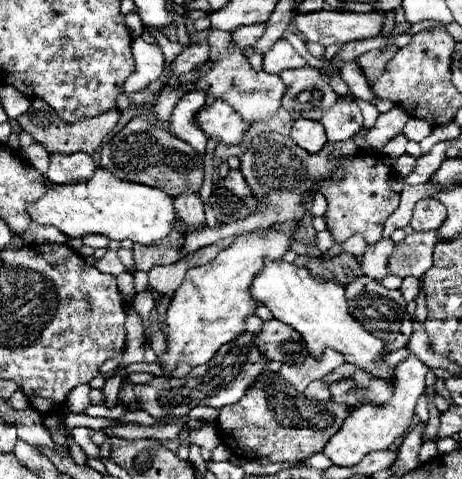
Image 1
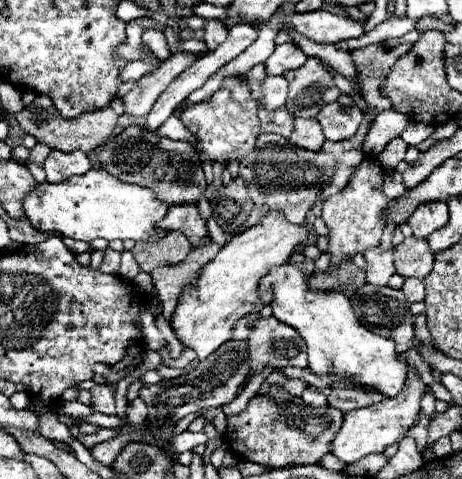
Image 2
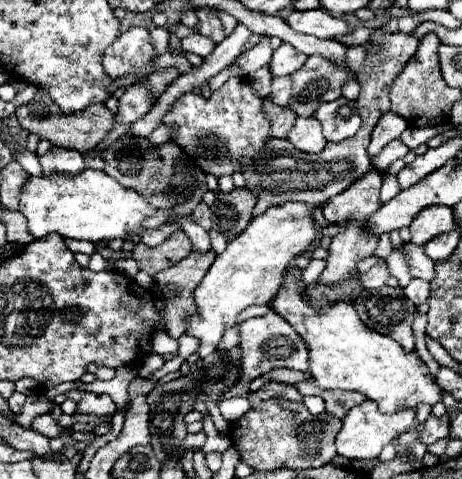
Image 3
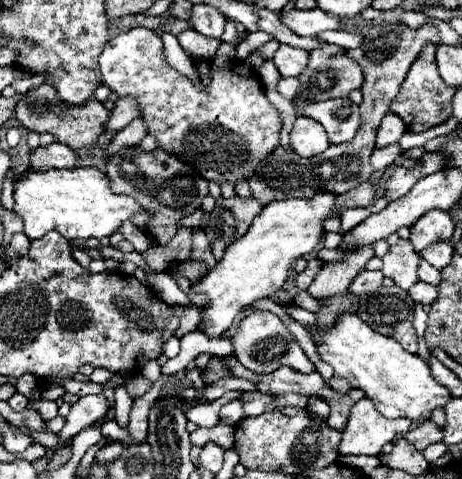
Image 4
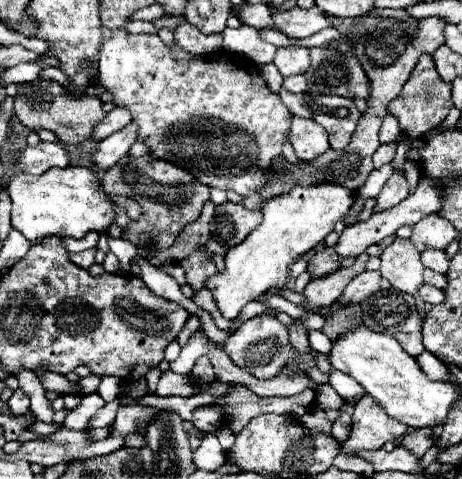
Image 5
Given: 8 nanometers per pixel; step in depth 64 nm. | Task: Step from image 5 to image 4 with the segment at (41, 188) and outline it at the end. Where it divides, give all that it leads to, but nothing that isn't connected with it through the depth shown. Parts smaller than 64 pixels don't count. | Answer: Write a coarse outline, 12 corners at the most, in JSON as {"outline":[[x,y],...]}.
{"outline":[[96,168],[24,172],[30,240],[102,240],[144,212]]}

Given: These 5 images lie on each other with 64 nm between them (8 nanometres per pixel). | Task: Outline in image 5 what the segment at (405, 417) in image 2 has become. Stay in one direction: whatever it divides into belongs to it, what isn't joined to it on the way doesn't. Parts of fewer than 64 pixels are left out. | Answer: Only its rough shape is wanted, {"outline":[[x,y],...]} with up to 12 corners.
{"outline":[[365,394],[354,406],[346,454],[380,450],[408,432]]}

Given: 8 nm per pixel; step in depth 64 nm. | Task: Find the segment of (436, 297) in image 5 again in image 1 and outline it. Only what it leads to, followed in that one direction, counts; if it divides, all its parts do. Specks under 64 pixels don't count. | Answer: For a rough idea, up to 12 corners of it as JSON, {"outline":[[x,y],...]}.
{"outline":[[404,278],[398,290],[404,300],[416,298],[420,280]]}

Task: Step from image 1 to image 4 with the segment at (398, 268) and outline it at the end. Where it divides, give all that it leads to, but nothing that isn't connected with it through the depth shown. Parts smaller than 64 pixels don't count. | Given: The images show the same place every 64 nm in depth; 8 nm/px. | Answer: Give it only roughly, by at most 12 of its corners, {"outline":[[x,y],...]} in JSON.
{"outline":[[420,260],[418,278],[428,284],[440,282],[440,270]]}

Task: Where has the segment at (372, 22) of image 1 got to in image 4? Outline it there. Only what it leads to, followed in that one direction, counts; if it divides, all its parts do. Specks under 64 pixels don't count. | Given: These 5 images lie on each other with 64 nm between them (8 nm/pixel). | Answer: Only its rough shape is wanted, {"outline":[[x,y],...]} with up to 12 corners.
{"outline":[[320,8],[290,10],[282,22],[300,36],[342,30],[340,20]]}

